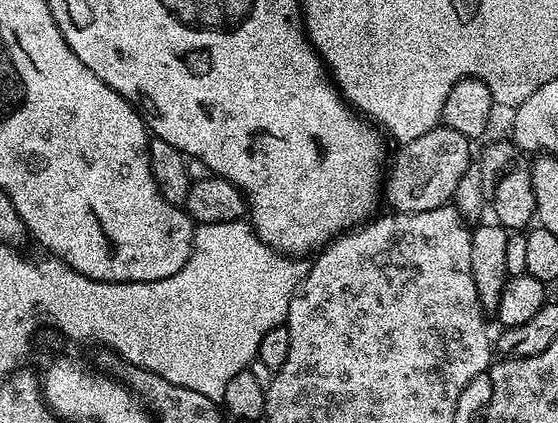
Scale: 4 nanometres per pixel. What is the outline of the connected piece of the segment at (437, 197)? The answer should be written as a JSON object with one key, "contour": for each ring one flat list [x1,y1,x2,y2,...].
{"contour":[[442,123,425,131,418,139,406,142,395,157,395,170,385,177,385,201,397,213,433,211,448,204,457,191,461,175,473,164,472,142,458,131]]}

